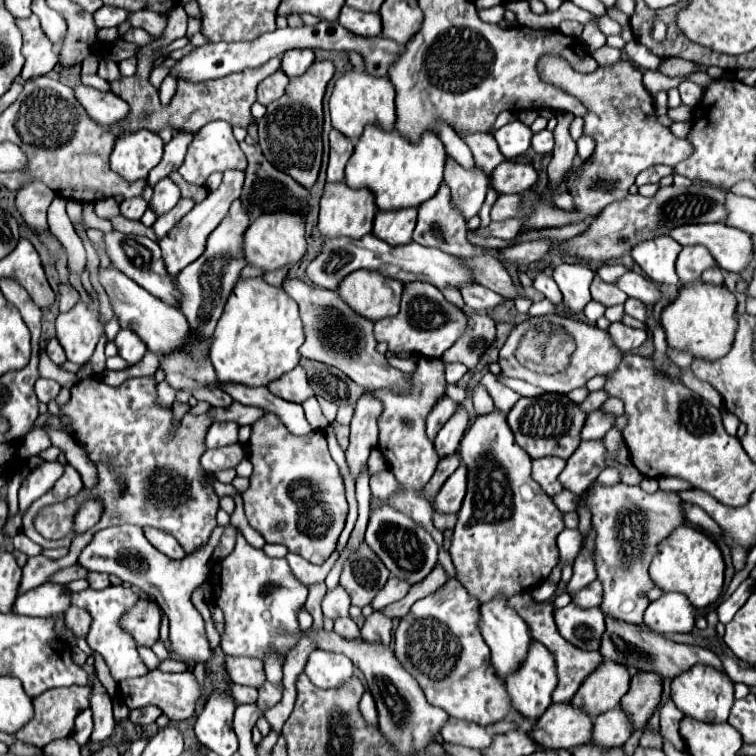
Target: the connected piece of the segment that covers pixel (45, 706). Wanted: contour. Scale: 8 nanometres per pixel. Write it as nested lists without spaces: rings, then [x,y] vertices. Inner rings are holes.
[[[72,685],[72,687],[60,687],[60,689],[52,689],[52,691],[44,691],[44,695],[38,695],[34,699],[34,719],[32,723],[28,723],[28,727],[20,729],[16,733],[16,739],[18,741],[24,741],[24,743],[30,743],[38,749],[44,749],[50,741],[56,741],[56,739],[64,739],[72,733],[74,729],[74,717],[88,707],[88,695],[90,695],[90,685]]]

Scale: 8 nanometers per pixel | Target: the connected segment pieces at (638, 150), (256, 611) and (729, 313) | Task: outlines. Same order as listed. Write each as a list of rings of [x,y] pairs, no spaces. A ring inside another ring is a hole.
[[[544,55],[538,61],[538,73],[540,79],[574,95],[584,103],[584,107],[588,107],[588,113],[584,115],[584,135],[596,141],[596,149],[592,157],[566,181],[576,211],[562,211],[538,199],[536,209],[524,227],[564,227],[574,221],[590,219],[608,203],[624,199],[640,171],[654,165],[676,167],[692,155],[692,143],[674,137],[672,131],[658,121],[654,99],[642,83],[642,71],[630,61],[620,59],[614,65],[598,67],[594,73],[578,73],[558,55]]]
[[[238,533],[234,551],[218,563],[212,589],[216,605],[226,615],[226,631],[220,643],[226,655],[262,659],[266,651],[276,651],[284,657],[298,643],[300,627],[296,609],[304,605],[308,587],[294,577],[286,559],[268,557],[262,549],[250,547],[242,533]]]
[[[690,283],[682,287],[676,301],[664,309],[660,323],[666,333],[668,347],[688,351],[694,359],[716,361],[724,357],[734,343],[734,333],[738,327],[736,297],[722,285]]]

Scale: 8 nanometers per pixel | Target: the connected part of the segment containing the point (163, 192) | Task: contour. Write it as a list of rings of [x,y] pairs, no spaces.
[[[168,177],[160,179],[154,185],[154,195],[150,199],[150,209],[156,213],[156,217],[168,213],[180,199],[180,189],[176,183],[172,183]]]

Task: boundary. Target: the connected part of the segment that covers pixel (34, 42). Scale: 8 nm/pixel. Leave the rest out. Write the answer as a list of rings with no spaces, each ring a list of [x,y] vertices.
[[[30,15],[28,19],[16,19],[16,23],[24,33],[22,53],[26,57],[26,65],[22,69],[22,79],[28,81],[50,73],[58,63],[58,55],[54,53],[52,41],[44,35],[38,17]]]

